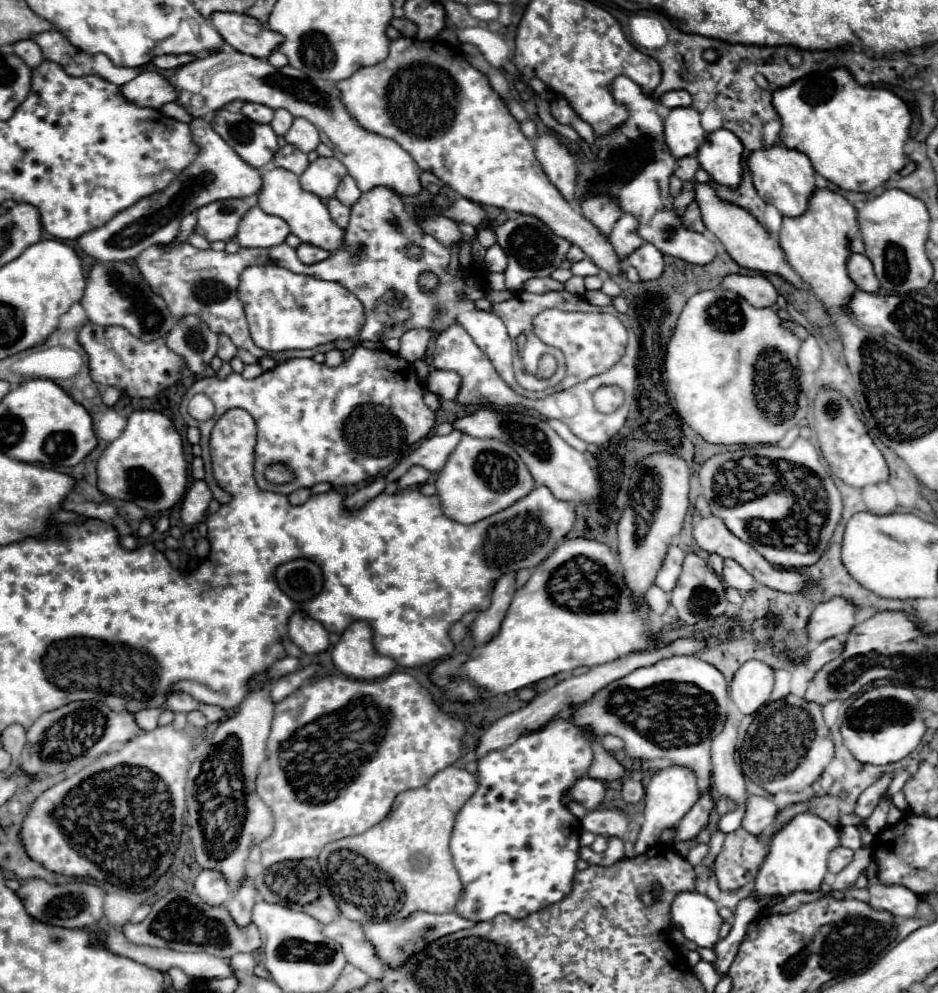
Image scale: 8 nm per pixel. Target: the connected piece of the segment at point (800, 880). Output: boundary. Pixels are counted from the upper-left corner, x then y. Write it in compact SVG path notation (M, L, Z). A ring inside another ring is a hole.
M800 813L772 837L768 855L758 871L752 893L748 897L740 899L738 907L734 909L732 931L728 933L728 937L718 941L718 945L714 949L718 955L718 961L714 963L714 967L718 969L720 975L728 973L728 967L732 965L732 961L736 957L738 945L742 943L742 939L746 935L750 921L754 921L764 907L768 907L772 901L776 901L782 895L790 895L796 891L818 891L820 889L824 873L828 871L828 855L838 845L840 845L838 829L828 825L824 819L820 819L818 815L812 815L812 813Z

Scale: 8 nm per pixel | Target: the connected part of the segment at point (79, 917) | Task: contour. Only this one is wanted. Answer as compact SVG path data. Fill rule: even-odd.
M30 879L22 883L22 887L16 891L20 901L24 903L28 915L38 923L58 925L66 929L82 929L88 925L96 925L104 911L104 891L98 885L92 883L68 883L68 885L50 885L42 879Z

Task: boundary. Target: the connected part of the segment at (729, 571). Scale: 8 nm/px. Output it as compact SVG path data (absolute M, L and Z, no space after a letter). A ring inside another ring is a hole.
M724 559L724 583L740 593L750 593L756 587L756 579L732 559Z

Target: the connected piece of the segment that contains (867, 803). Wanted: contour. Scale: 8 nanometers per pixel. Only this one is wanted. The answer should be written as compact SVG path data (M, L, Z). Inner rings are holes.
M886 773L886 775L880 777L880 781L876 781L874 785L870 785L870 787L868 787L860 797L858 797L858 801L856 801L854 809L852 809L852 813L858 815L862 821L868 819L870 813L874 811L874 807L878 805L880 797L886 793L886 787L888 787L890 781L892 781L892 775Z

